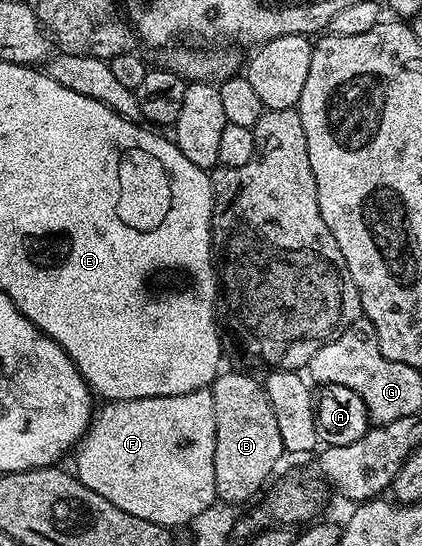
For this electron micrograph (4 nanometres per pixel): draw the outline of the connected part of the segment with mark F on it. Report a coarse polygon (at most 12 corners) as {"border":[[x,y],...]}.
{"border":[[211,388],[111,400],[80,483],[169,529],[214,503]]}

